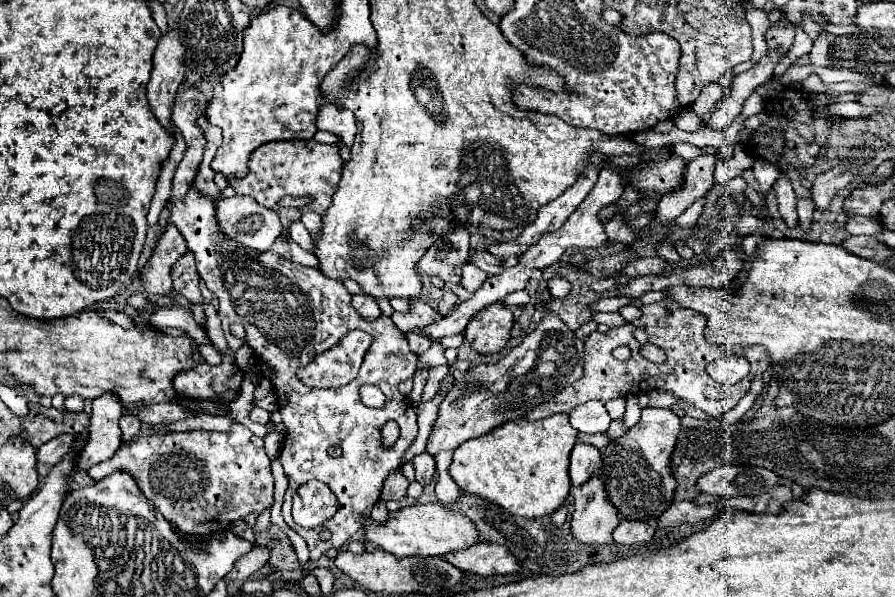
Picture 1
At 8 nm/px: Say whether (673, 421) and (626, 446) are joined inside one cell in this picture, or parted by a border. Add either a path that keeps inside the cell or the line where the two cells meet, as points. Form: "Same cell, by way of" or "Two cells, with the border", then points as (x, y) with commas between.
Same cell, by way of (626, 443)

